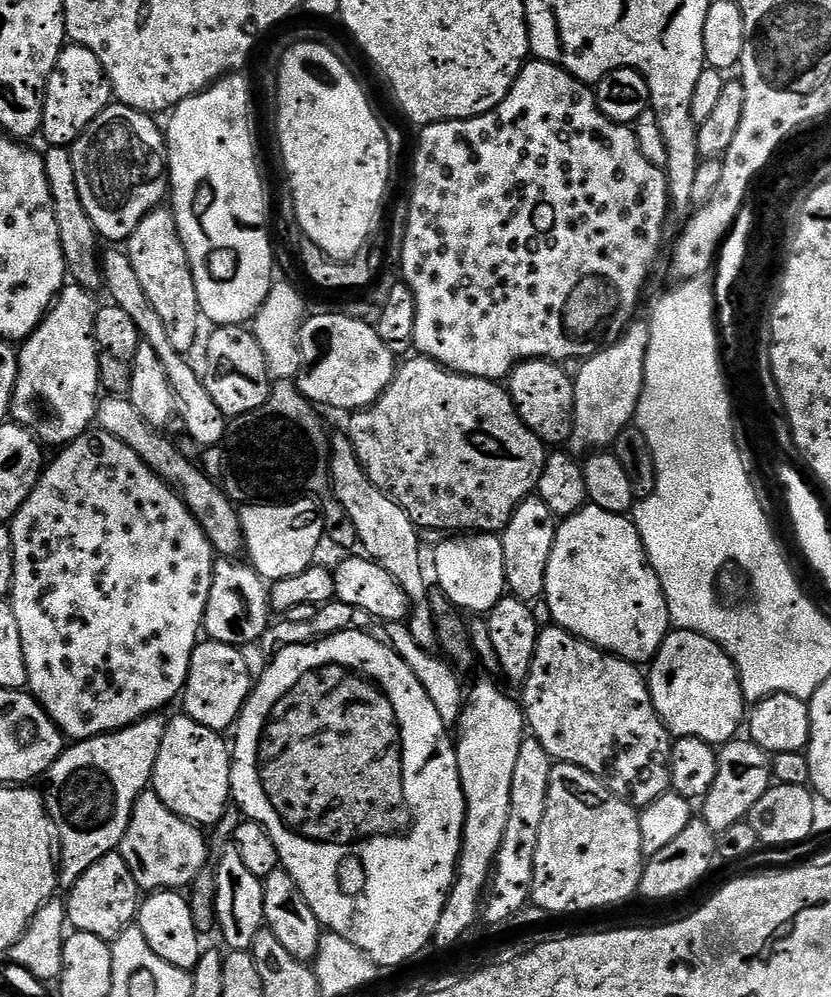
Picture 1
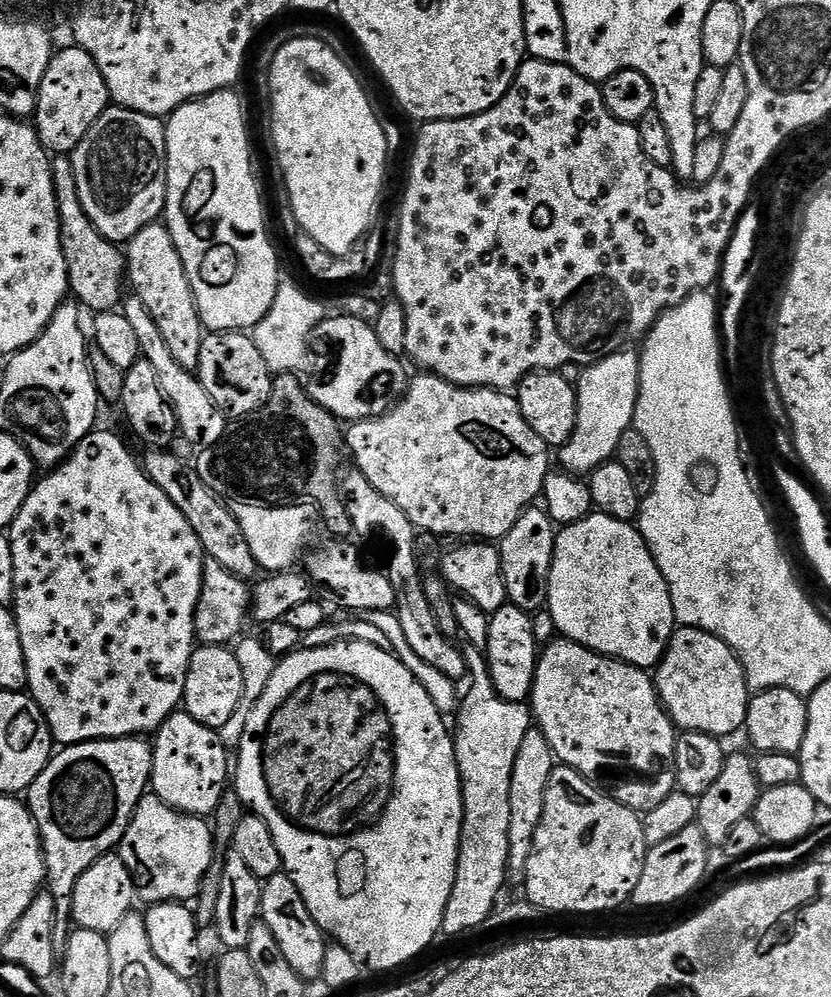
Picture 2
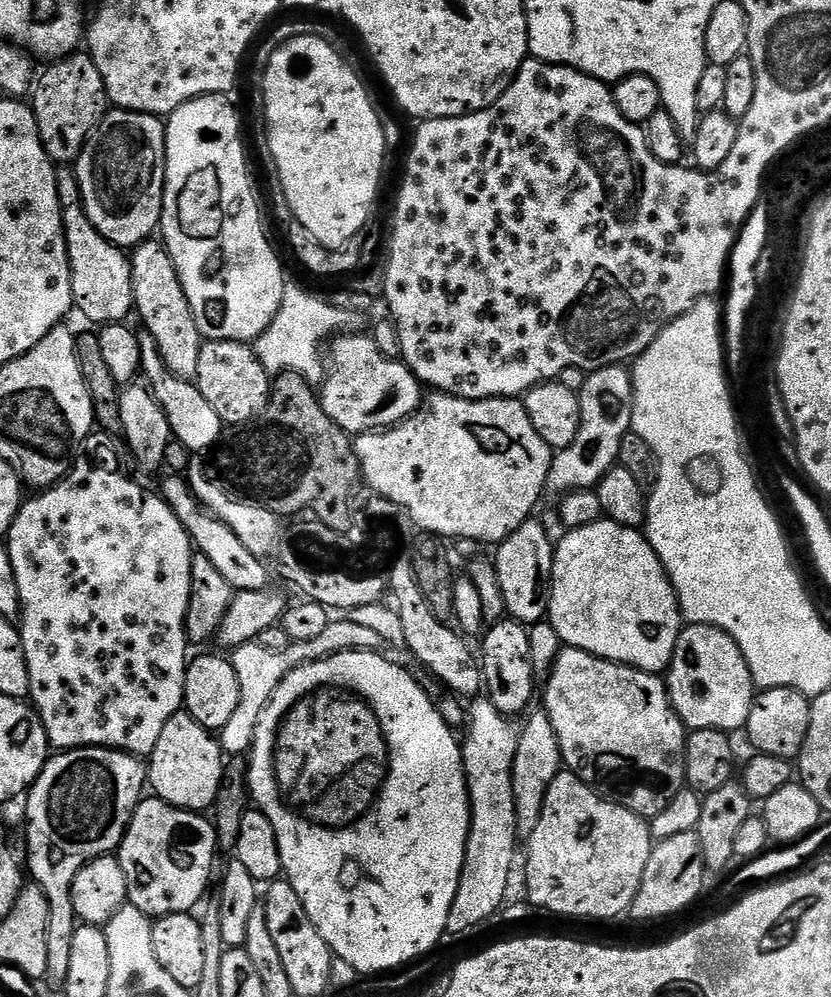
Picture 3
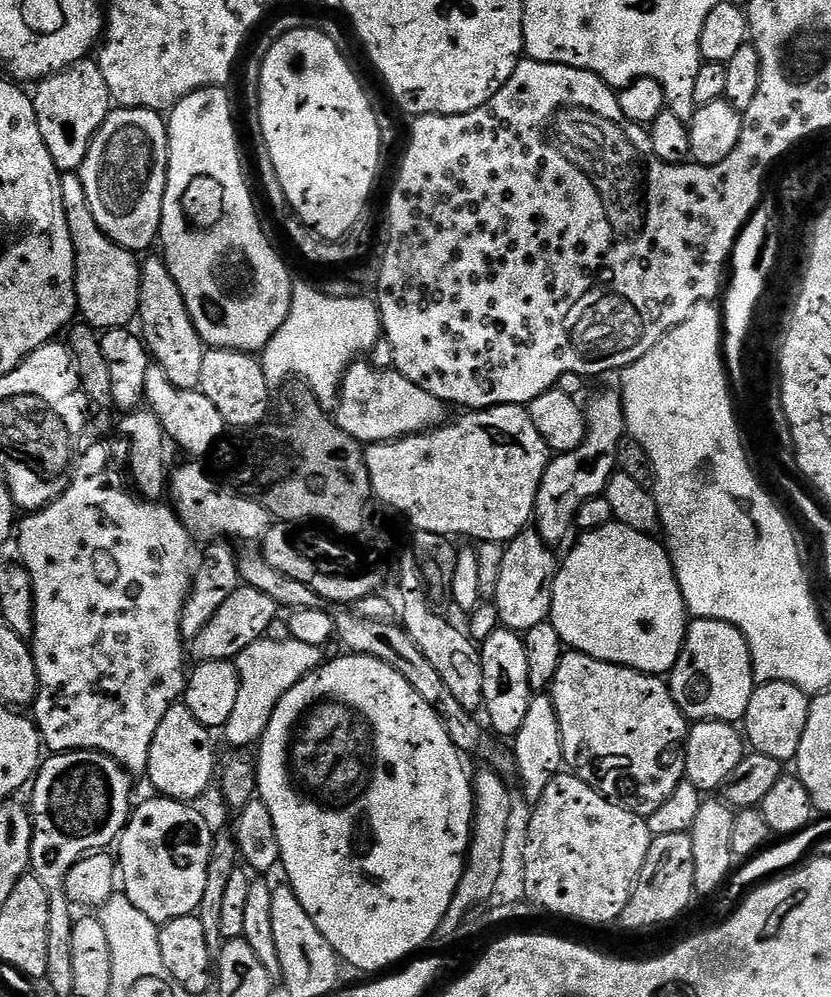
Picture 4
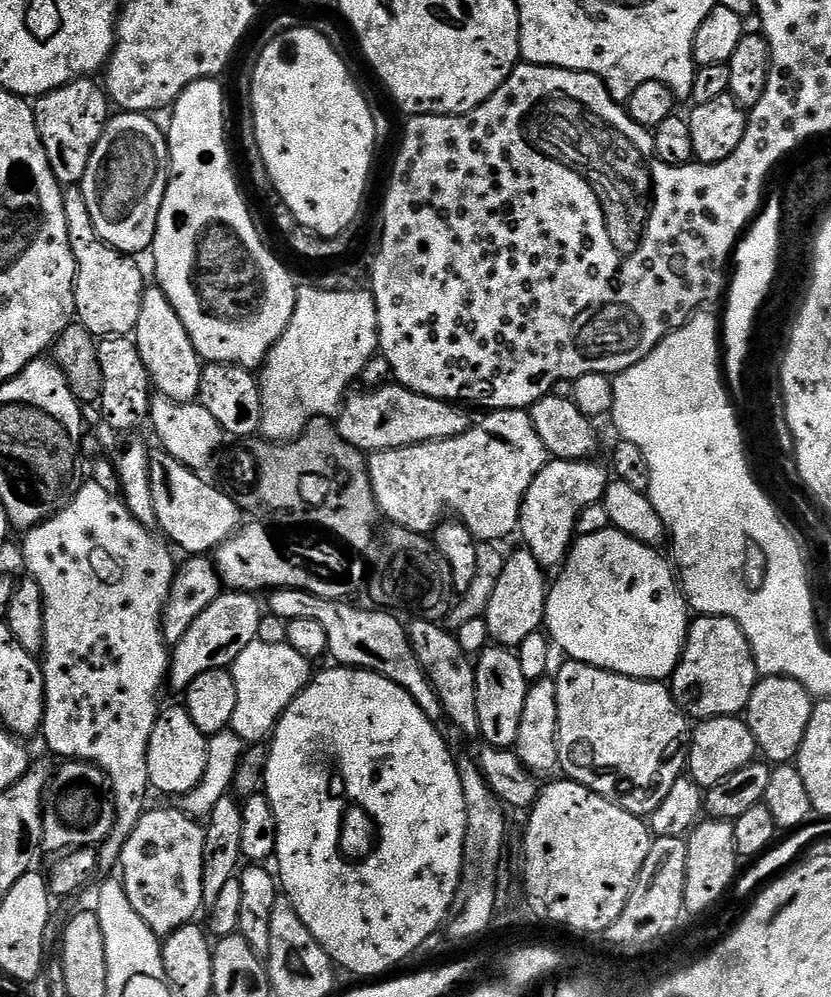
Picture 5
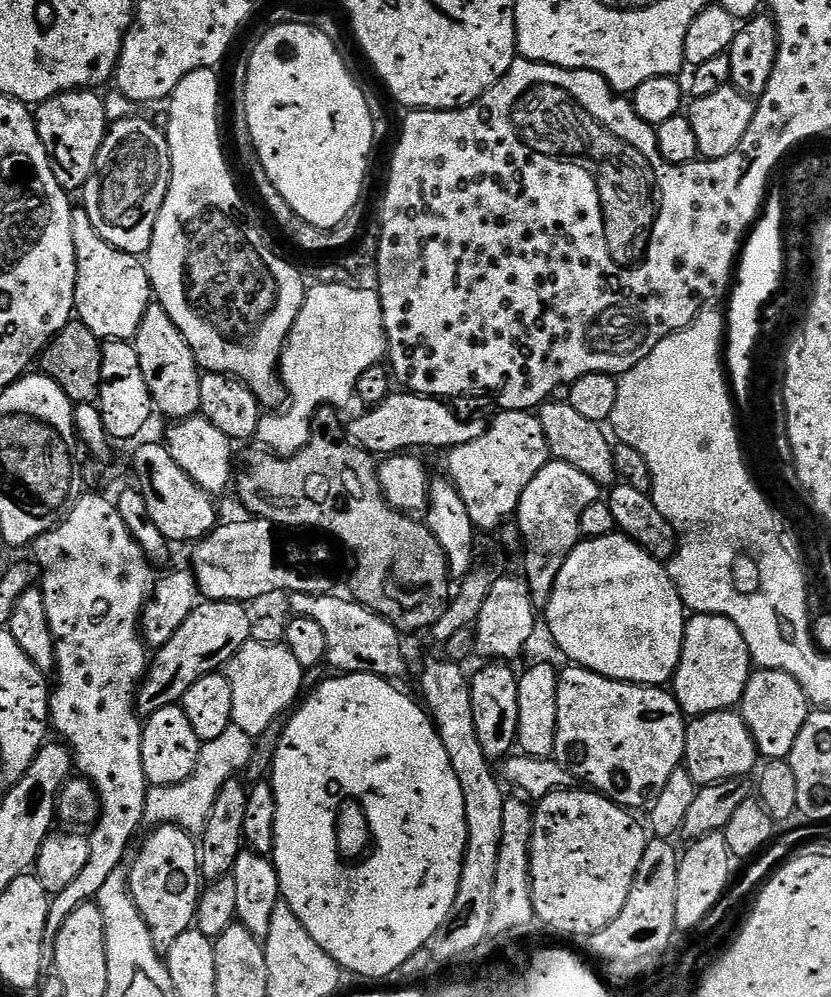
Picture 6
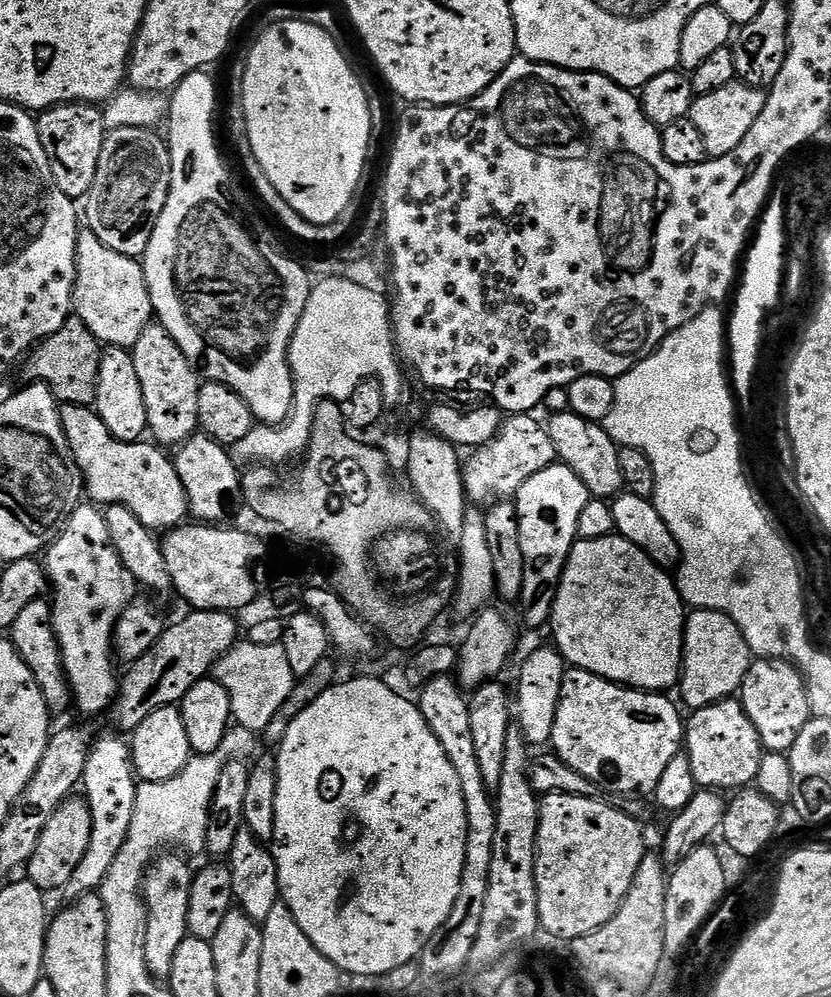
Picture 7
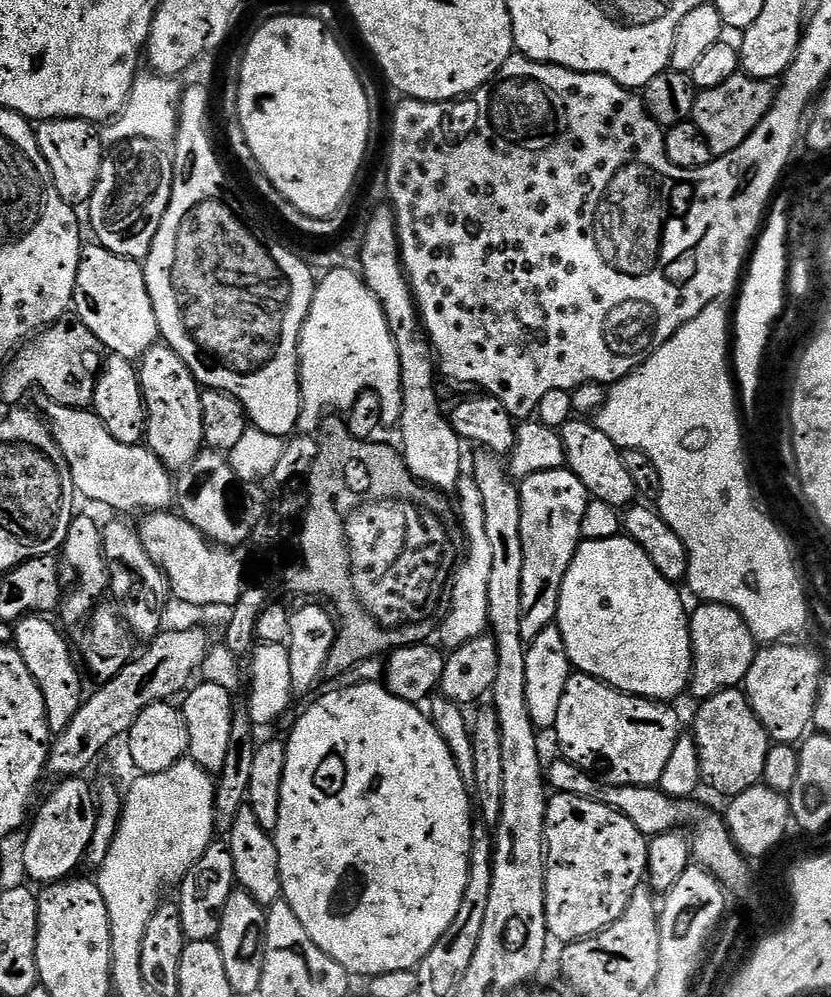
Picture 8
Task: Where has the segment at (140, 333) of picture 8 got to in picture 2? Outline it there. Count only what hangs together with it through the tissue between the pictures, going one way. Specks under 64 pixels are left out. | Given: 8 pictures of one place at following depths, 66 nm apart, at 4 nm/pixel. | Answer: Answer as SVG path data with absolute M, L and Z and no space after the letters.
M56 156L52 160L52 177L54 178L54 194L58 202L60 237L64 247L71 295L87 311L89 308L92 314L115 312L121 307L126 296L125 253L112 241L107 240L94 226L94 222L90 222L78 198L78 182L74 174L74 166L68 156Z

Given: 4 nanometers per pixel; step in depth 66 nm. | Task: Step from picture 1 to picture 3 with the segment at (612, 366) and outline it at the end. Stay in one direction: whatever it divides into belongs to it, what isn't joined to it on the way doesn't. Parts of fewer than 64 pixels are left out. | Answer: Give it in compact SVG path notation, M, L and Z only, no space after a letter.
M627 367L597 368L578 393L580 425L568 448L553 455L547 491L567 494L583 488L595 489L611 468L617 467L622 438L632 431L632 373Z

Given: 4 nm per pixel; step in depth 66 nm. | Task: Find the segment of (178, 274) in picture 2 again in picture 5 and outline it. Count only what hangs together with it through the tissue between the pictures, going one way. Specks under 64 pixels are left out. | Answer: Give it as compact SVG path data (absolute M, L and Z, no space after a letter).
M158 286L145 287L134 339L142 366L146 366L149 381L159 395L183 404L193 403L199 397L204 364L194 350L194 342L190 342L186 326L182 326L182 318L178 318L170 298Z

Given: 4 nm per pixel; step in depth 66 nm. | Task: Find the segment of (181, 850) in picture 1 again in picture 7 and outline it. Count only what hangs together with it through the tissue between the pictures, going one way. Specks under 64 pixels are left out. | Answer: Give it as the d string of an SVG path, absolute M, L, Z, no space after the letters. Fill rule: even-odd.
M160 854L148 866L144 874L142 895L148 909L146 922L146 966L154 979L167 981L170 970L174 970L174 954L178 946L188 937L188 923L186 914L190 910L190 886L194 875L185 857L180 854ZM181 856L181 857L180 857Z

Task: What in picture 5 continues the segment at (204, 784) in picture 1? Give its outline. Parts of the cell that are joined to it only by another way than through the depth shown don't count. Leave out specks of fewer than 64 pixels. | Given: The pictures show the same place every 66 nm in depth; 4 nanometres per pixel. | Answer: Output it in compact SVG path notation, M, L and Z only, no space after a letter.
M165 707L154 722L154 730L148 743L148 782L153 789L165 792L168 796L184 797L194 790L198 782L206 774L208 765L208 742L198 726L194 726L194 718L190 718L187 707Z

